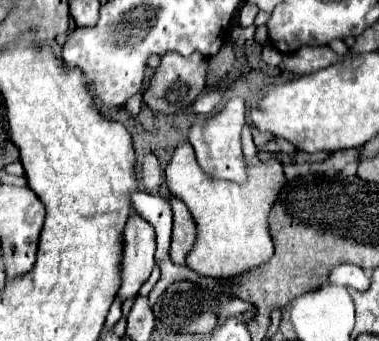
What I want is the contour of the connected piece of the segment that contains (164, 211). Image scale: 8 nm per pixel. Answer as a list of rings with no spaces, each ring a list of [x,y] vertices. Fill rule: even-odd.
[[[135,190],[131,194],[131,202],[139,210],[139,214],[155,226],[155,232],[157,232],[155,262],[159,264],[169,254],[171,226],[173,226],[171,206],[169,206],[169,202],[165,198],[149,194],[149,192],[143,192],[143,190]]]

